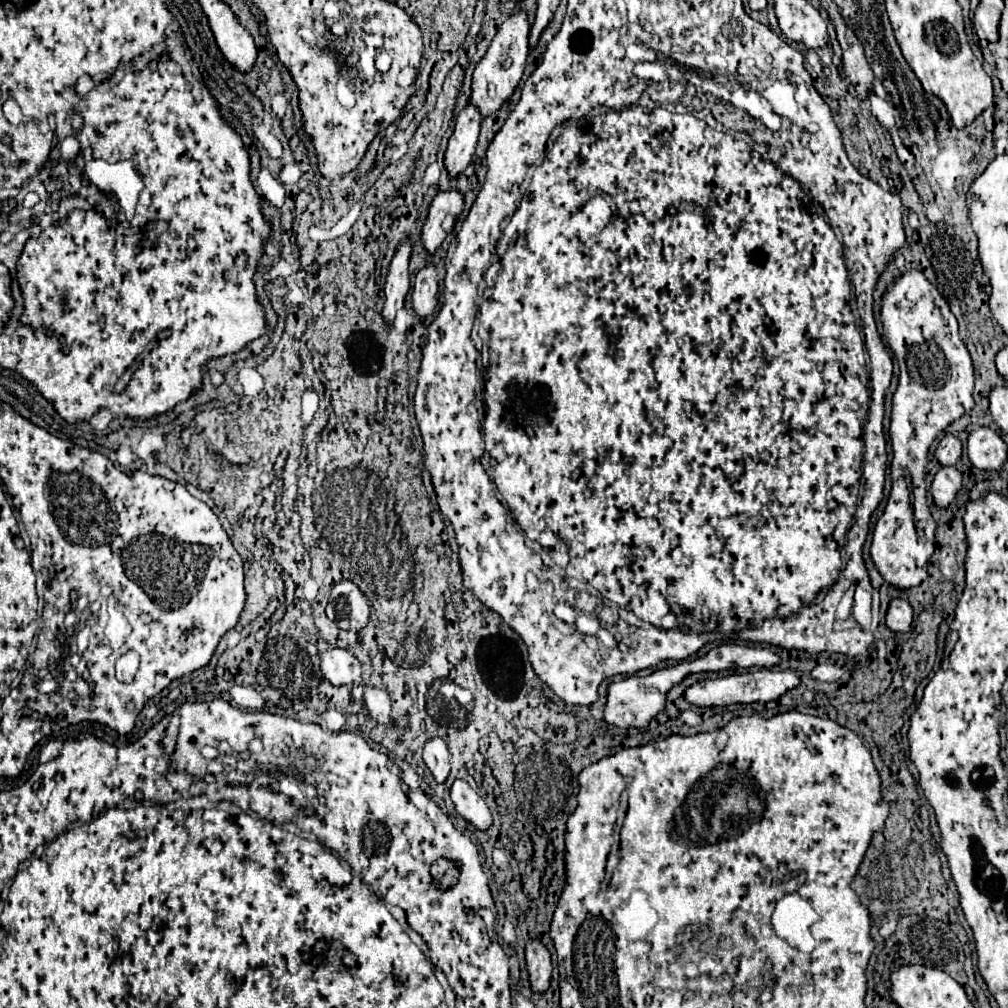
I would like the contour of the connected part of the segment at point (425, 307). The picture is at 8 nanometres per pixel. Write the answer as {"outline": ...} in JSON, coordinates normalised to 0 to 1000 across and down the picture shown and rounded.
{"outline":[[[424,262],[420,268],[416,268],[416,272],[412,274],[412,282],[410,282],[410,306],[414,310],[416,315],[426,313],[432,304],[434,304],[434,266],[432,262]]]}

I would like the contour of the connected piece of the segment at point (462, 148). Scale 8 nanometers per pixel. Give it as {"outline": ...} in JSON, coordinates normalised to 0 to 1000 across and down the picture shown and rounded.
{"outline":[[[467,101],[457,109],[451,121],[451,131],[445,137],[443,151],[441,151],[441,167],[447,175],[455,175],[469,159],[475,129],[477,129],[479,115],[473,105]]]}

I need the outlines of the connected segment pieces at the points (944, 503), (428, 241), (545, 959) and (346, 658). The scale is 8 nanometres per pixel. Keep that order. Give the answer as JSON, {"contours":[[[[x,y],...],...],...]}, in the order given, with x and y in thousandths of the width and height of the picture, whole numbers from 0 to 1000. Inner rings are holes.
{"contours":[[[[936,462],[928,470],[928,476],[924,482],[926,498],[934,504],[939,504],[947,496],[951,484],[953,484],[953,468],[947,462]]],[[[451,187],[436,190],[430,196],[422,224],[420,224],[420,242],[424,250],[430,252],[438,244],[441,234],[449,228],[451,218],[459,208],[459,202],[461,202],[459,192]]],[[[525,931],[521,938],[523,946],[523,962],[525,962],[525,974],[529,982],[541,984],[545,980],[547,972],[547,946],[541,940],[541,937],[535,931]]],[[[326,643],[318,649],[318,667],[330,681],[358,675],[358,657],[342,643]]]]}

